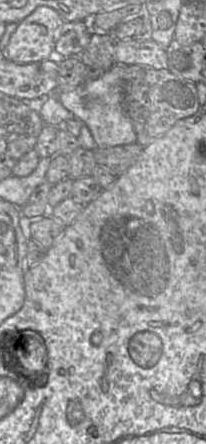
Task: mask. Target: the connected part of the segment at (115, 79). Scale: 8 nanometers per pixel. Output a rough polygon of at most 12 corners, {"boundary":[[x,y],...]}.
{"boundary":[[124,65],[55,96],[98,148],[137,141]]}

